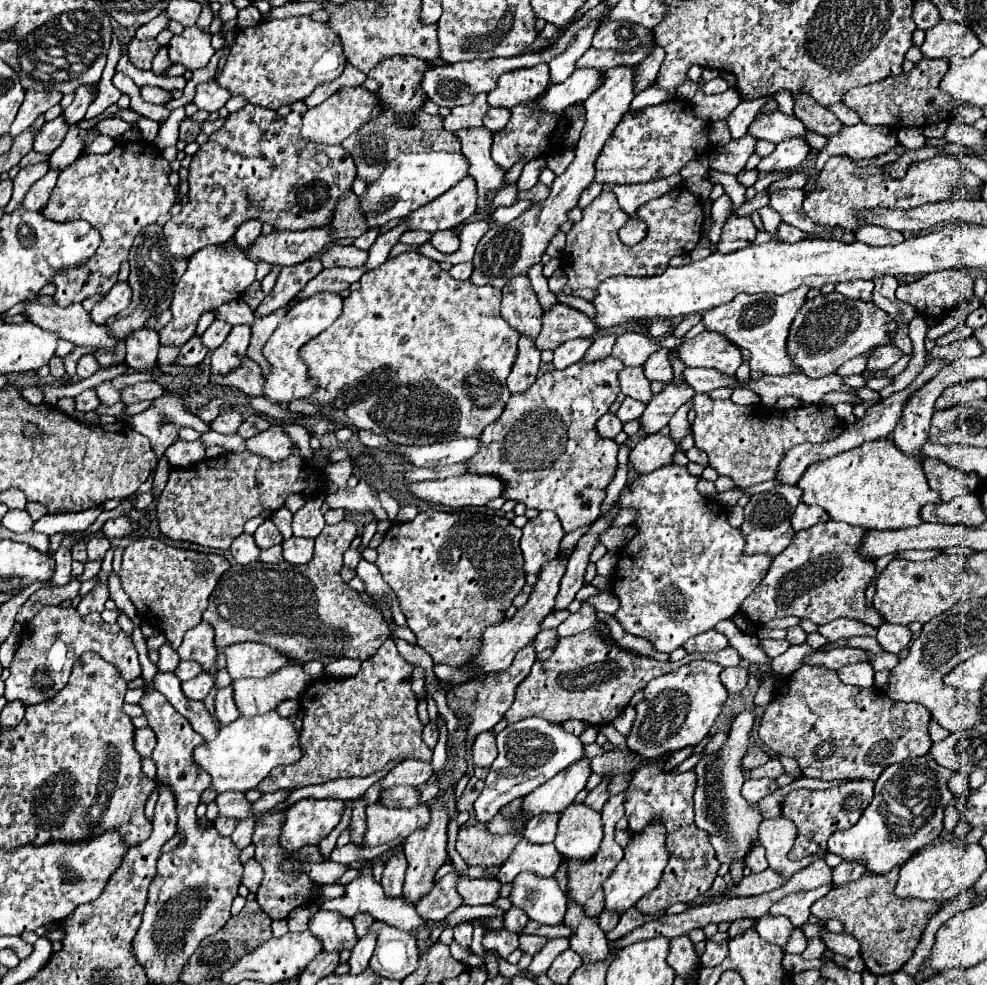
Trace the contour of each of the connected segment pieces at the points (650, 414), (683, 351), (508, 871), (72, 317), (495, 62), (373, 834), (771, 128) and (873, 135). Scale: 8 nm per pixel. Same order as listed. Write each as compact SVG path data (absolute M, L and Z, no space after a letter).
M669 382L661 394L655 394L651 398L645 412L639 418L639 424L645 430L645 434L657 434L663 426L669 424L669 420L677 412L677 408L683 406L693 396L695 396L695 392L689 384L675 386Z
M701 332L679 346L679 358L689 368L715 368L722 374L734 377L742 363L740 348L727 342L717 332Z
M521 840L513 854L507 858L507 862L501 866L497 880L507 884L511 882L519 872L533 870L539 876L553 876L561 864L561 854L555 850L555 844L529 844Z
M27 302L21 314L37 324L43 330L57 332L61 340L91 346L91 348L113 348L119 340L109 334L105 326L93 324L89 312L83 310L81 304L71 304L67 308L59 306L45 306L37 302Z
M599 4L595 6L593 10L589 10L579 22L575 22L573 26L569 26L569 30L563 34L563 38L559 40L557 46L551 46L551 48L545 48L541 52L533 52L533 54L521 54L521 56L511 56L511 58L491 58L491 60L471 60L471 62L457 62L457 64L441 64L441 66L435 66L435 68L429 68L421 80L421 88L425 92L427 98L431 98L437 106L447 106L447 108L455 108L455 106L461 106L461 104L469 104L475 94L479 92L489 92L495 88L495 82L501 74L505 72L511 72L515 68L531 68L535 64L549 64L549 60L553 60L557 54L561 54L569 42L575 38L575 32L583 26L589 24L589 20L593 16L597 16L599 12L605 10L605 4Z
M371 804L367 808L367 832L365 846L381 846L397 836L409 836L413 830L425 826L431 814L427 806L391 810L383 804Z
M773 110L755 118L749 124L747 134L751 134L757 140L769 140L773 144L779 144L785 138L793 138L793 136L805 138L807 130L801 124L801 120L797 120L795 116L787 116L781 110Z
M843 126L839 134L827 138L827 144L819 150L816 173L819 174L831 156L849 156L855 160L877 158L897 146L897 130L883 126Z

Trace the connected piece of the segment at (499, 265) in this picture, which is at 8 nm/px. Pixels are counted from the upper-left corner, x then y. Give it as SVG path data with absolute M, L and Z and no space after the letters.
M621 66L621 68L611 68L605 72L605 82L601 88L597 88L589 100L585 100L585 128L581 132L581 138L575 146L575 162L567 168L565 174L557 176L557 180L551 186L549 198L541 204L535 202L531 208L527 208L517 220L505 224L505 226L493 226L477 244L475 250L475 270L471 276L471 282L475 286L491 284L495 288L503 288L509 278L517 274L525 274L533 264L541 262L541 254L549 246L549 240L559 232L559 226L567 222L567 212L577 204L579 194L593 182L595 176L595 160L621 120L621 116L629 110L631 100L635 98L635 88L633 88L633 78L635 78L635 68L633 66Z

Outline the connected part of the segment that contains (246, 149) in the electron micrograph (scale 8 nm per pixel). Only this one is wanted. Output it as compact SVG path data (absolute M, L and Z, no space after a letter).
M247 104L229 114L225 126L199 146L189 166L189 202L163 226L173 258L187 260L205 246L225 244L239 224L251 218L269 222L275 230L307 230L333 220L337 200L351 190L357 174L353 158L343 146L313 144L299 136L298 118L298 112L283 117Z

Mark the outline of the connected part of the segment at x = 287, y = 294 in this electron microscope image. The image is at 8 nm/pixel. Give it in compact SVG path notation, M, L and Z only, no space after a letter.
M309 258L303 264L281 268L273 292L269 296L265 296L265 300L259 304L259 308L255 310L255 318L263 318L263 316L275 312L277 308L285 306L287 302L291 302L301 292L301 288L313 276L317 276L321 270L323 270L323 266L321 266L319 258Z

